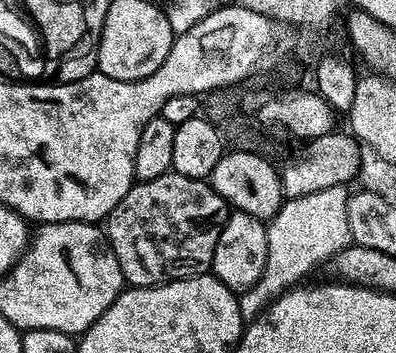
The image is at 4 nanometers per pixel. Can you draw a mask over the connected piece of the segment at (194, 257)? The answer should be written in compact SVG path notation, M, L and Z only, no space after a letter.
M171 171L156 179L131 184L124 199L120 199L110 216L105 218L104 232L122 267L123 278L134 287L153 287L165 285L168 281L179 281L182 277L196 277L200 273L211 272L216 243L227 216L226 201L214 190L213 185Z

